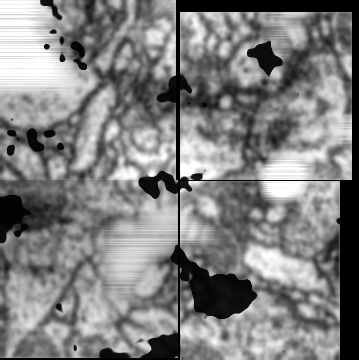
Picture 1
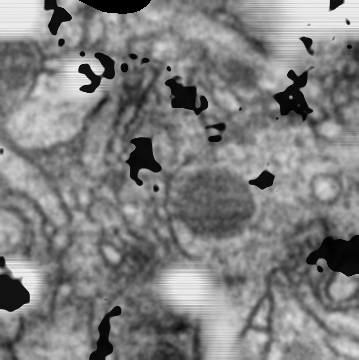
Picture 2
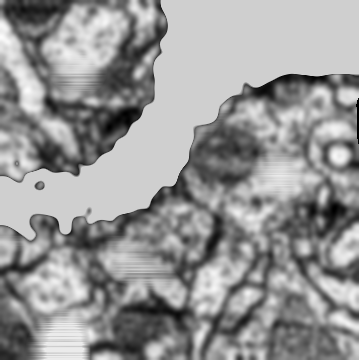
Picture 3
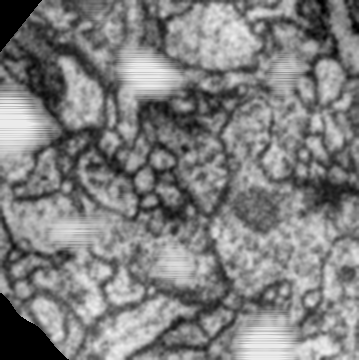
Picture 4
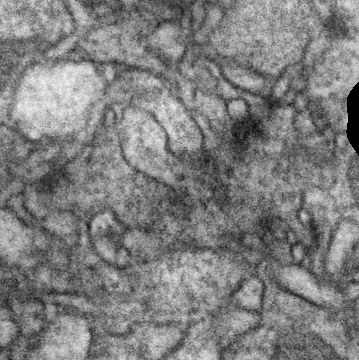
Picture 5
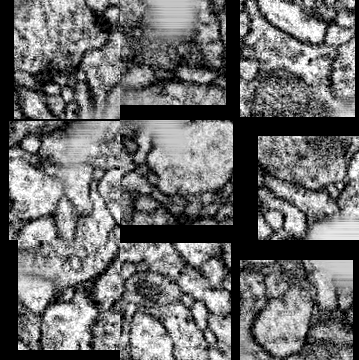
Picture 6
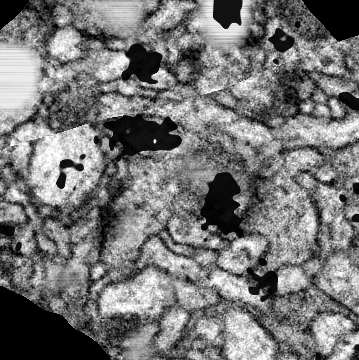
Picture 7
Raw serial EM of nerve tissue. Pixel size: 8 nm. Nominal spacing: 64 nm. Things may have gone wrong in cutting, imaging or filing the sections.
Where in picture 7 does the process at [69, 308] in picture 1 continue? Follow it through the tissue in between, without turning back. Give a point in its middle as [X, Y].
[326, 174]

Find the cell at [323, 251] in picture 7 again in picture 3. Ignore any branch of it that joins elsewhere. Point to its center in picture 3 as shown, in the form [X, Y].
[236, 310]

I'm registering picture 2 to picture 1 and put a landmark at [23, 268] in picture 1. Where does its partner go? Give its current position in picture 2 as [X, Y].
[217, 278]

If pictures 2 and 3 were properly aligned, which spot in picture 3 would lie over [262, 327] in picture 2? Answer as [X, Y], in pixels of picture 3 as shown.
[257, 283]

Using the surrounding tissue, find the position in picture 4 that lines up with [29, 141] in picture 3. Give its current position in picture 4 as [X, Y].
[100, 87]

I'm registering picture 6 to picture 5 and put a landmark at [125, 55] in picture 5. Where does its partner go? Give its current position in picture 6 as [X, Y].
[143, 257]

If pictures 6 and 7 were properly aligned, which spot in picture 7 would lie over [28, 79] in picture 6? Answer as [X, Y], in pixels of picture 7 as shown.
[285, 120]

